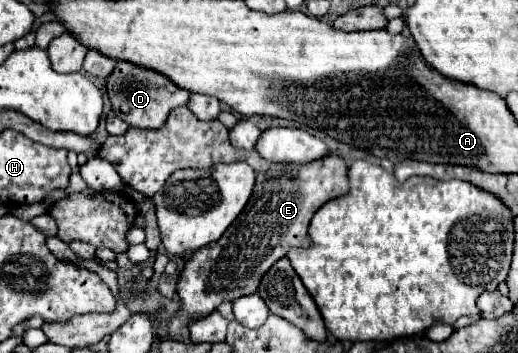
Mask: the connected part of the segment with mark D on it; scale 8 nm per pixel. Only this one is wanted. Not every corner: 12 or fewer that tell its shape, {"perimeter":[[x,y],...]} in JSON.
{"perimeter":[[116,62],[112,108],[128,126],[154,130],[190,92],[158,72]]}

